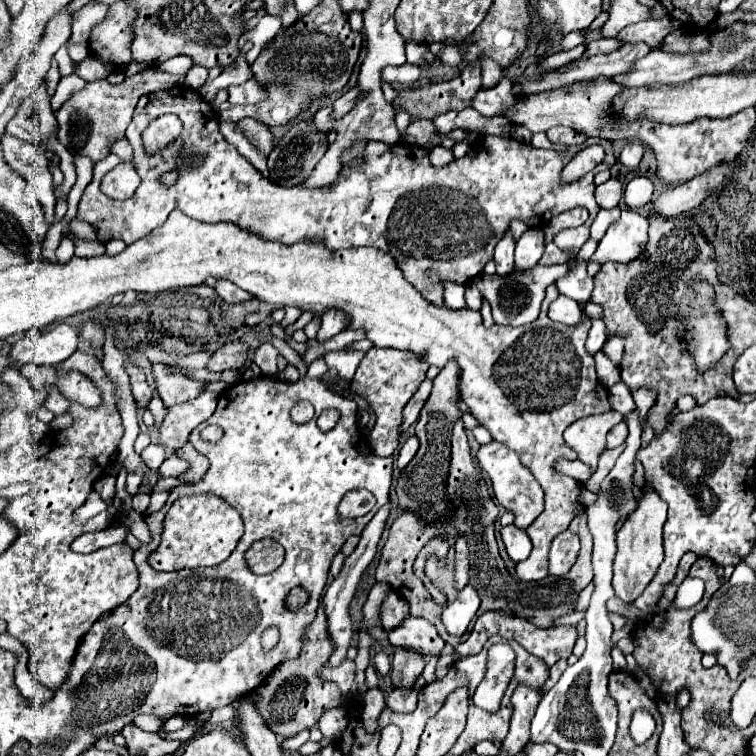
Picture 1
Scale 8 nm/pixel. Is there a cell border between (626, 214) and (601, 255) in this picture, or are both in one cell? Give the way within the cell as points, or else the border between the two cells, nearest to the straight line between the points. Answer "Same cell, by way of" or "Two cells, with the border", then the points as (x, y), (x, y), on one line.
Same cell, by way of (617, 235)

